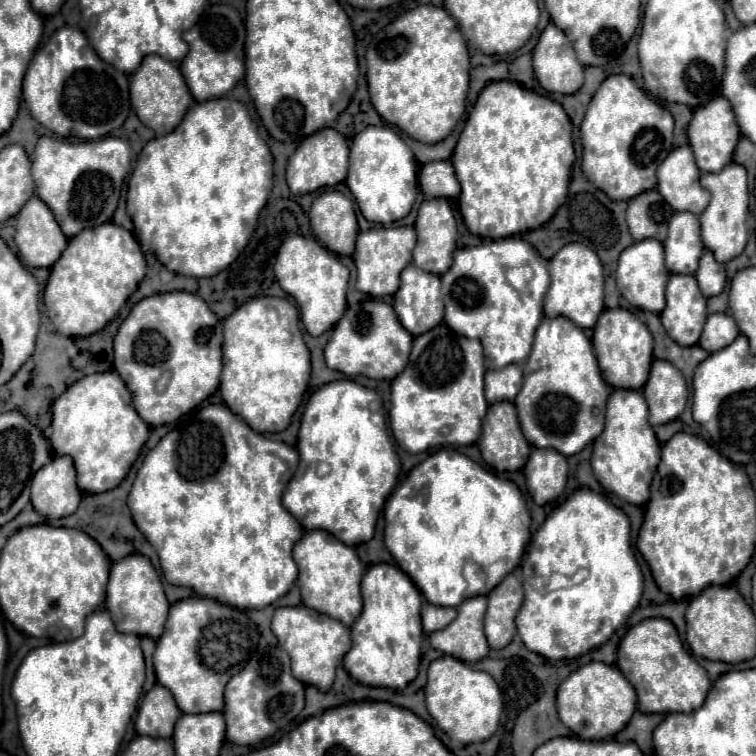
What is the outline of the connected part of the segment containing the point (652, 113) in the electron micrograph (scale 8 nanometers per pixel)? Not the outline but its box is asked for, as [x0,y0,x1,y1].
[581,75,673,201]

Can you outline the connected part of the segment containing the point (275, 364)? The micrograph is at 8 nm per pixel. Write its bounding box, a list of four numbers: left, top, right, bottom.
[223,297,311,431]

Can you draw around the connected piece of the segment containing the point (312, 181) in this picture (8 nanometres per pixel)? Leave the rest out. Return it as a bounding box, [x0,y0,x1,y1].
[287,127,347,195]

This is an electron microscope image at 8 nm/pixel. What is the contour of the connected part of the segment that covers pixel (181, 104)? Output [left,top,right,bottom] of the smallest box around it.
[131,55,193,135]

